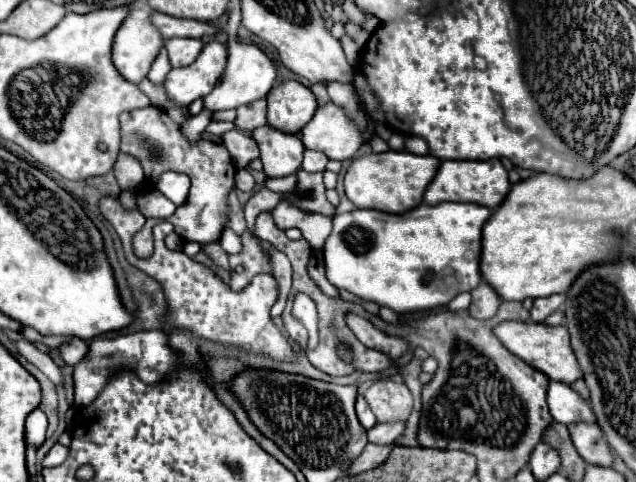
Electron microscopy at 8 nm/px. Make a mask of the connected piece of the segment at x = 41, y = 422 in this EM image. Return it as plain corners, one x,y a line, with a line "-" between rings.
36,408
28,418
26,418
26,442
28,446
40,446
46,440
46,428
48,428
48,420
46,414

